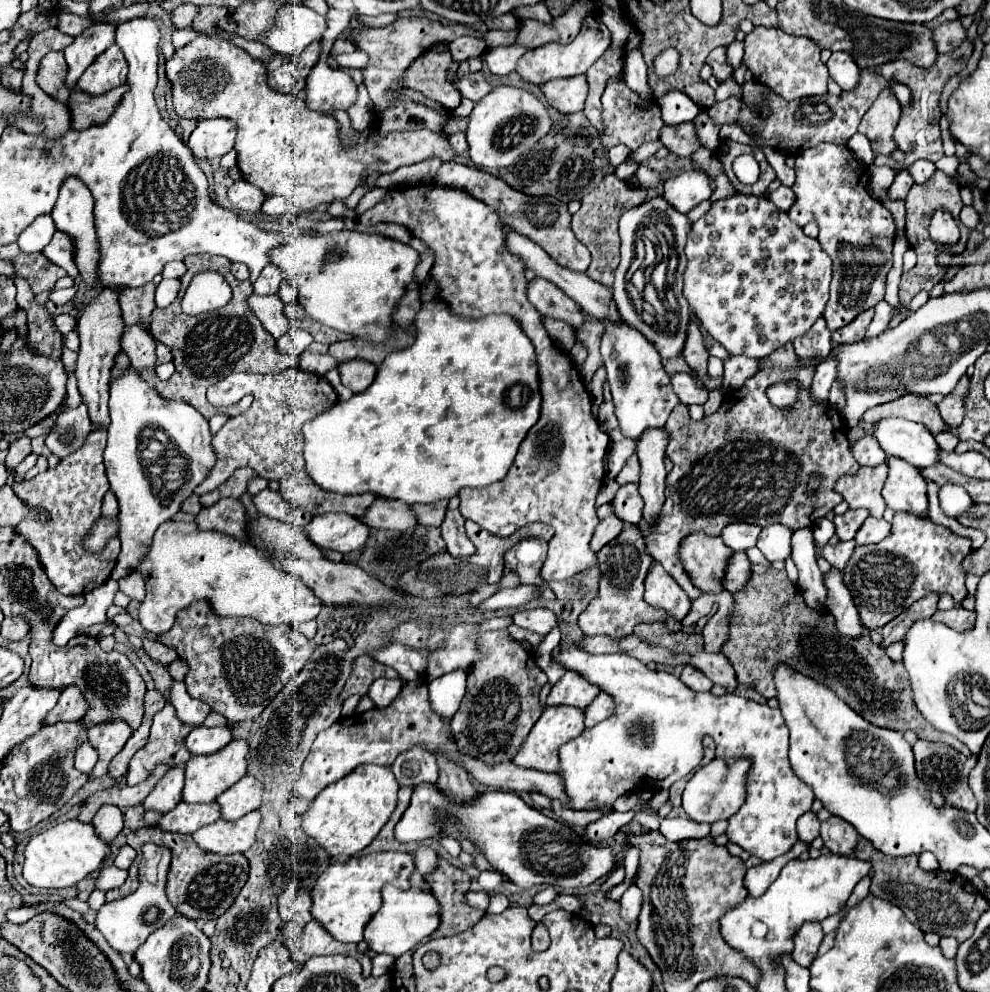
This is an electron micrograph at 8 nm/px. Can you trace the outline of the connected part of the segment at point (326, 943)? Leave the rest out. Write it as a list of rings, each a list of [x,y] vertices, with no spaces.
[[[310,921],[304,927],[304,935],[300,937],[300,941],[294,945],[292,951],[292,959],[302,965],[306,959],[316,957],[316,955],[334,955],[334,953],[344,953],[344,955],[354,955],[360,965],[362,965],[362,973],[370,975],[372,971],[372,959],[364,953],[356,951],[356,945],[344,945],[344,943],[336,943],[336,939],[332,939],[332,935],[328,935],[328,931],[324,931],[324,927],[320,927],[320,923]]]

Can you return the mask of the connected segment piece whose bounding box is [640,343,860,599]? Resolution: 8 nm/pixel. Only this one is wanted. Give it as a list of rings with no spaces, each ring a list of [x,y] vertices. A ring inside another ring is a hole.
[[[786,343],[786,347],[780,347],[770,357],[764,357],[764,363],[768,363],[764,371],[752,375],[752,379],[748,379],[744,387],[726,391],[722,407],[716,413],[694,421],[688,415],[688,405],[678,405],[676,409],[672,409],[672,415],[666,421],[666,429],[670,433],[666,455],[674,463],[674,469],[666,477],[666,507],[662,509],[660,523],[656,523],[654,527],[644,523],[640,525],[640,529],[644,533],[648,553],[676,579],[676,583],[686,591],[690,599],[698,599],[702,591],[692,585],[688,573],[684,573],[684,567],[680,563],[682,539],[696,531],[704,531],[706,535],[720,535],[720,531],[728,523],[754,523],[760,527],[766,527],[770,523],[782,523],[792,531],[804,525],[814,525],[816,519],[824,517],[842,501],[842,495],[834,491],[836,479],[840,479],[842,475],[856,475],[850,471],[860,469],[848,449],[846,423],[842,415],[828,403],[816,403],[810,397],[814,367],[796,367],[796,359],[798,357],[794,355],[792,343]],[[778,381],[798,381],[800,397],[796,403],[796,415],[782,413],[770,405],[766,389]],[[812,471],[824,475],[824,485],[816,499],[804,499],[804,483]]]

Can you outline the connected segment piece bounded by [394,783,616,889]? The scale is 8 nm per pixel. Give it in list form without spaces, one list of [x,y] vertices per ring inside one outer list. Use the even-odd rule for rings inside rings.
[[[420,783],[420,787],[414,787],[410,805],[404,811],[402,819],[398,821],[394,835],[396,835],[396,841],[400,843],[424,841],[424,839],[438,841],[442,837],[452,837],[452,839],[464,837],[476,845],[476,851],[480,851],[480,855],[484,855],[496,871],[504,873],[510,881],[514,881],[522,889],[530,889],[532,885],[542,885],[542,883],[558,885],[558,887],[590,885],[602,875],[608,875],[616,861],[610,849],[596,849],[584,843],[564,823],[558,823],[542,815],[534,807],[526,805],[516,793],[510,793],[510,791],[484,791],[484,793],[474,795],[470,801],[456,801],[444,795],[444,791],[440,791],[436,783]]]

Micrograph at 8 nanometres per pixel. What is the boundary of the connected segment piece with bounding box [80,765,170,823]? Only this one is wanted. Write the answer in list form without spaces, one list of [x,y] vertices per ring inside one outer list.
[[[158,765],[146,781],[142,781],[140,785],[134,785],[134,787],[122,785],[122,787],[110,787],[110,789],[102,789],[102,791],[92,793],[80,811],[80,821],[90,823],[90,819],[96,815],[98,807],[104,803],[110,803],[116,807],[128,807],[128,805],[142,803],[146,799],[146,795],[154,789],[154,785],[168,773],[168,769],[170,769],[168,765]]]

